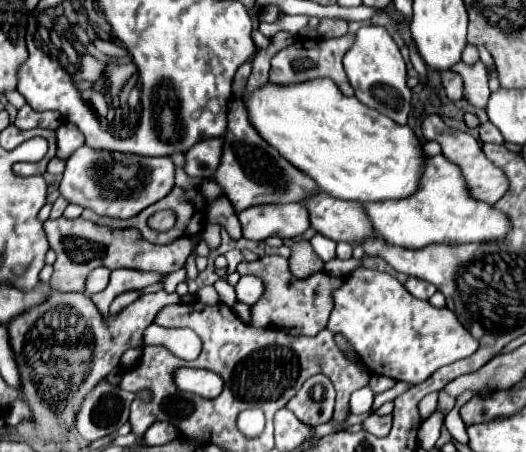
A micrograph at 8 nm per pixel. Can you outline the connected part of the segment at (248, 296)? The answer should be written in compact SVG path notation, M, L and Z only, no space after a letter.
M241 276L241 280L235 286L235 292L239 302L253 306L253 302L257 302L263 294L263 282L257 276Z

